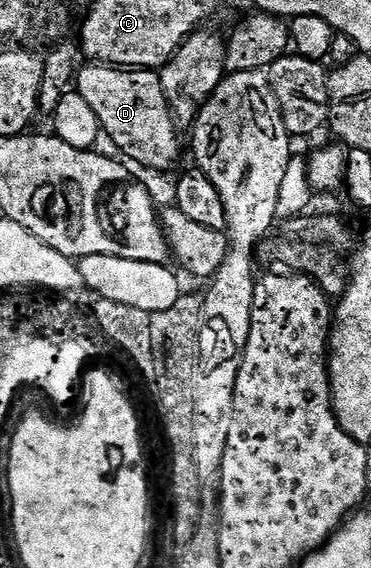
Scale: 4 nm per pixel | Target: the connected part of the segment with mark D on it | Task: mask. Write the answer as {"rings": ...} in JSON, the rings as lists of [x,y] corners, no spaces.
{"rings":[[[89,62],[78,71],[75,77],[75,92],[76,95],[83,98],[83,102],[87,102],[87,106],[91,106],[91,110],[95,110],[95,118],[97,119],[100,131],[109,135],[109,140],[122,152],[120,155],[124,157],[126,161],[134,160],[137,164],[142,164],[145,168],[154,168],[157,172],[165,172],[168,168],[173,168],[177,164],[177,159],[181,156],[181,140],[177,137],[177,131],[179,131],[178,125],[173,119],[173,111],[169,109],[169,103],[167,98],[163,94],[163,86],[161,85],[160,75],[156,71],[146,70],[144,68],[118,68],[116,66],[110,66],[107,64],[99,64],[96,62]]]}

